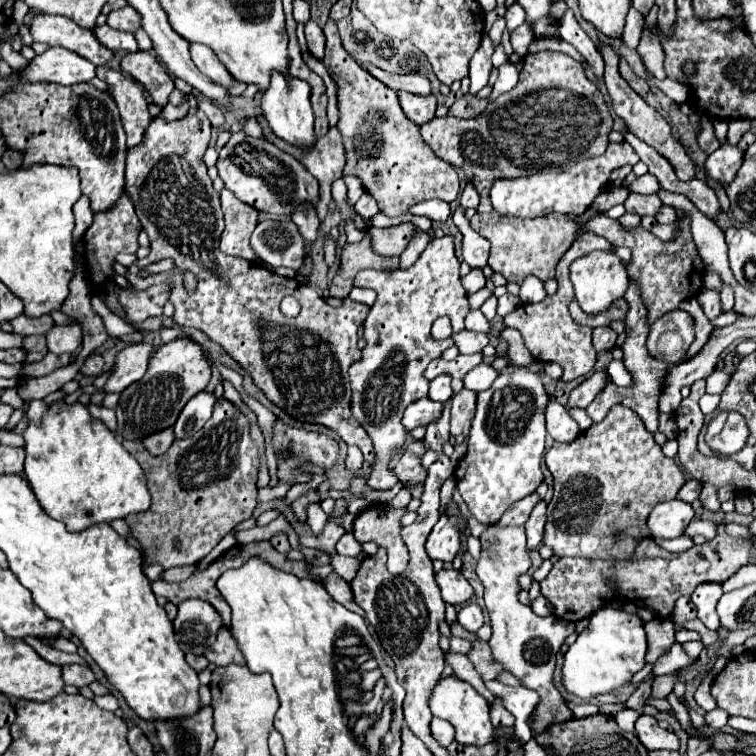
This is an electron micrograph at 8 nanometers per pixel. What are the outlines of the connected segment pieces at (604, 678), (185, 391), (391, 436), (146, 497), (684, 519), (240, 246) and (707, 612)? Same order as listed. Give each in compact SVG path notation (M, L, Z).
M612 604L602 606L590 616L588 628L578 634L576 642L568 648L562 666L562 682L566 690L582 700L606 694L630 682L630 678L646 664L644 656L648 650L644 622L638 614L614 608Z
M178 338L168 344L158 346L150 358L148 372L120 394L120 402L116 406L118 438L140 442L154 432L174 426L184 404L194 394L198 394L206 388L210 374L212 374L210 362L206 360L204 350L198 342L194 342L190 338Z
M450 236L430 242L420 260L408 270L360 270L354 278L354 286L376 290L378 300L364 320L364 340L368 344L362 350L362 360L352 364L348 372L354 394L352 414L366 428L376 448L376 464L372 466L368 486L372 490L392 490L396 476L388 470L388 462L392 454L402 448L408 434L400 428L400 416L408 404L428 394L430 382L424 380L426 366L454 346L452 338L432 338L432 322L440 316L448 316L452 320L452 330L460 332L464 330L464 318L470 306L460 284L460 262L454 254Z
M32 400L28 408L28 418L30 426L22 434L26 440L24 474L44 512L56 520L62 520L68 532L84 532L90 526L102 522L110 524L112 520L146 512L150 508L152 496L148 492L142 466L132 458L130 452L126 452L126 448L116 440L116 436L106 428L104 422L90 416L86 406L78 402L72 406L64 402L54 402L48 408L42 400Z
M682 500L660 502L650 512L648 528L654 538L678 538L692 518L694 510L688 502Z
M226 188L220 192L220 204L226 220L226 228L220 238L220 250L232 256L260 262L260 258L250 248L250 234L258 224L258 212L248 208L248 204L240 204L240 200L236 200L236 196L232 196Z
M702 584L692 594L692 602L698 610L698 618L710 630L720 628L720 620L716 616L716 604L718 604L720 596L722 596L722 586L720 584Z

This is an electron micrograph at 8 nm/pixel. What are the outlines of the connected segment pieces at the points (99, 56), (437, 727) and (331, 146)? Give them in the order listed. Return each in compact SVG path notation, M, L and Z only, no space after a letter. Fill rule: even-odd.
M40 14L34 18L30 26L30 34L34 36L36 42L72 50L96 66L108 64L114 58L114 52L102 46L92 30L74 24L66 16Z
M440 718L432 720L432 736L442 744L442 746L450 746L454 742L454 728Z
M332 126L328 130L328 134L318 138L318 144L312 150L300 152L298 148L292 148L290 152L308 168L308 172L320 184L320 202L318 202L318 208L316 208L316 214L322 222L327 215L328 204L332 200L330 186L332 186L334 180L342 178L342 168L344 168L344 162L346 162L342 136L340 136L338 128Z

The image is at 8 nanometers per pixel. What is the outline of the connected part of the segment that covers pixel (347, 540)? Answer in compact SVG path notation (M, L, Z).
M344 534L338 542L336 542L336 552L342 556L360 556L362 554L362 544L354 538L354 534Z

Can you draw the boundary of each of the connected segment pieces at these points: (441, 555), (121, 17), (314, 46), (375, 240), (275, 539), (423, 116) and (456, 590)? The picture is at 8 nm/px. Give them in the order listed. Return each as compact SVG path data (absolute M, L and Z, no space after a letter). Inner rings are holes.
M444 514L432 528L428 540L426 540L426 552L430 560L440 562L452 562L456 554L460 552L460 534L456 528L456 516Z
M124 6L108 14L108 26L122 32L136 32L136 28L140 26L140 16L132 6Z
M308 20L308 22L306 22L306 40L308 40L308 50L310 50L310 54L316 56L318 60L322 60L326 38L324 38L322 28L320 28L314 20Z
M412 222L394 226L394 228L370 228L372 234L372 248L384 256L400 256L404 248L408 246L408 240L414 238L418 232L418 226Z
M284 532L274 534L274 536L270 538L270 544L272 544L278 552L282 552L282 554L286 554L286 552L290 550L290 542L288 542L288 536L286 536Z
M398 92L400 96L400 104L404 114L418 126L430 122L434 118L436 112L436 96L428 94L428 96L418 96L418 94L410 94L410 92Z
M440 570L436 574L436 582L442 590L442 598L446 604L458 606L458 604L468 602L474 596L472 586L468 584L468 580L458 570Z

